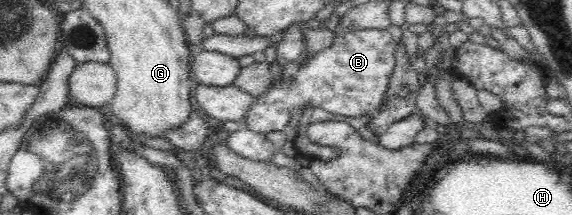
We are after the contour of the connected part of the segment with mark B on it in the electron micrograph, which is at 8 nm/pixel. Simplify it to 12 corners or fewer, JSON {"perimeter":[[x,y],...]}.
{"perimeter":[[361,29],[282,77],[244,117],[283,131],[305,104],[339,118],[383,107],[396,43]]}

